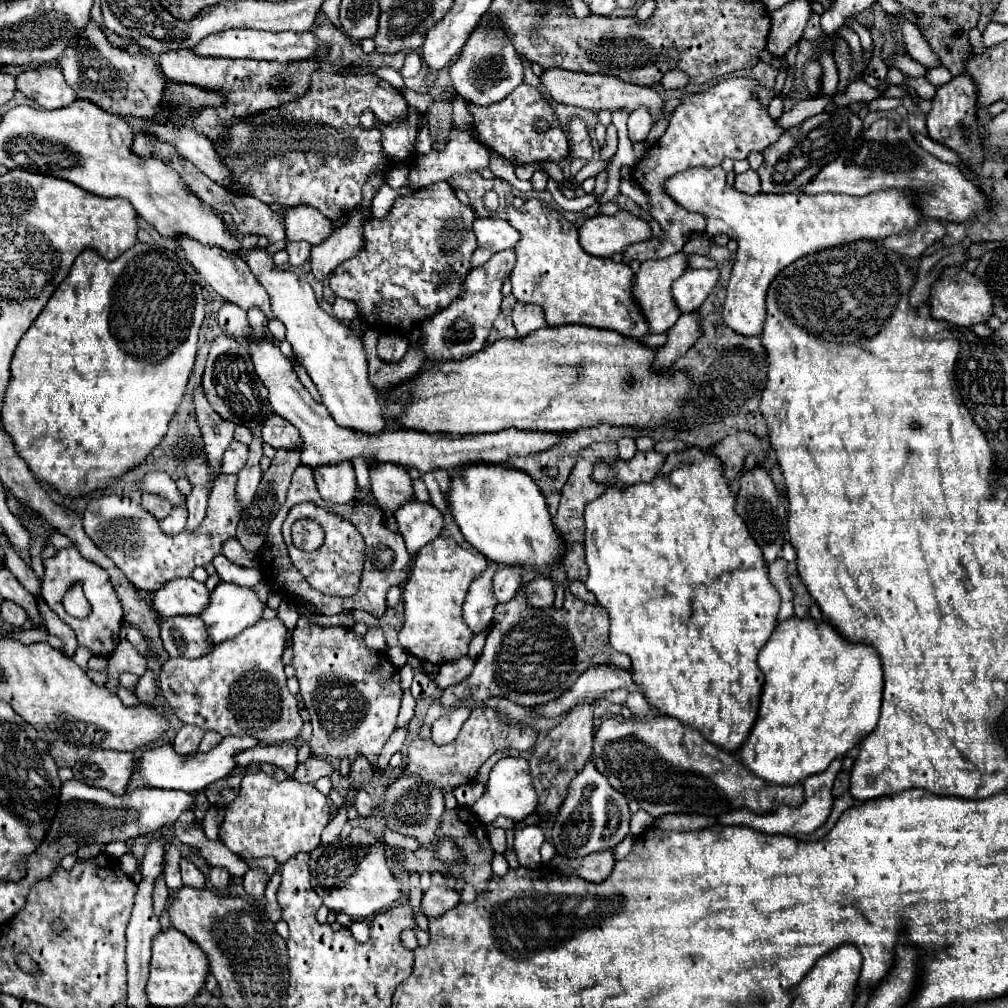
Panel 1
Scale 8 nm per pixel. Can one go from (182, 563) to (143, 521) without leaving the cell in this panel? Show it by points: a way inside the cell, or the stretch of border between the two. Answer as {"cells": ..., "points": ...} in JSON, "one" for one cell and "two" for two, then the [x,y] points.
{"cells":"one","points":[[167,555]]}

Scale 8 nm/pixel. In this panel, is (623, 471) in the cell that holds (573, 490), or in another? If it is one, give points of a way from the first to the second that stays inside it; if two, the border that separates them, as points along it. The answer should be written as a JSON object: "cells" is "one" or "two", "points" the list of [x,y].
{"cells":"two","points":[[610,483],[595,482],[591,478],[593,466],[595,465],[595,462],[598,459],[608,459],[608,461],[612,462],[619,457]]}

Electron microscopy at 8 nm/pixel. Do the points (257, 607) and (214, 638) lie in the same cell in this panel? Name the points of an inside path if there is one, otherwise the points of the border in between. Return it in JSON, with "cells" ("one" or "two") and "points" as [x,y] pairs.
{"cells":"one","points":[[224,624]]}

